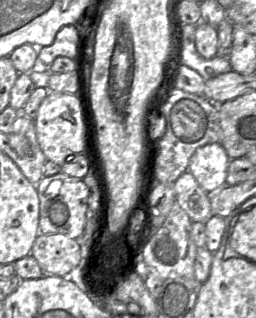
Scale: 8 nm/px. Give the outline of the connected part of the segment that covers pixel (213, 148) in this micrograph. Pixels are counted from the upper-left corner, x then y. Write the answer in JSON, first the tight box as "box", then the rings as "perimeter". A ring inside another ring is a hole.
{"box":[188,143,230,193],"perimeter":[[[210,143],[196,149],[188,171],[206,193],[215,193],[226,185],[230,158],[221,143]]]}

